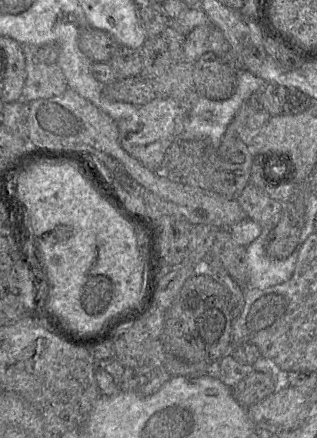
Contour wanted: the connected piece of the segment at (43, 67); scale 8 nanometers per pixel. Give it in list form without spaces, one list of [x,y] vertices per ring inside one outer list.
[[[23,47],[26,59],[26,80],[22,88],[22,100],[32,102],[60,96],[67,89],[66,78],[56,64],[45,64],[35,57],[37,47]]]

